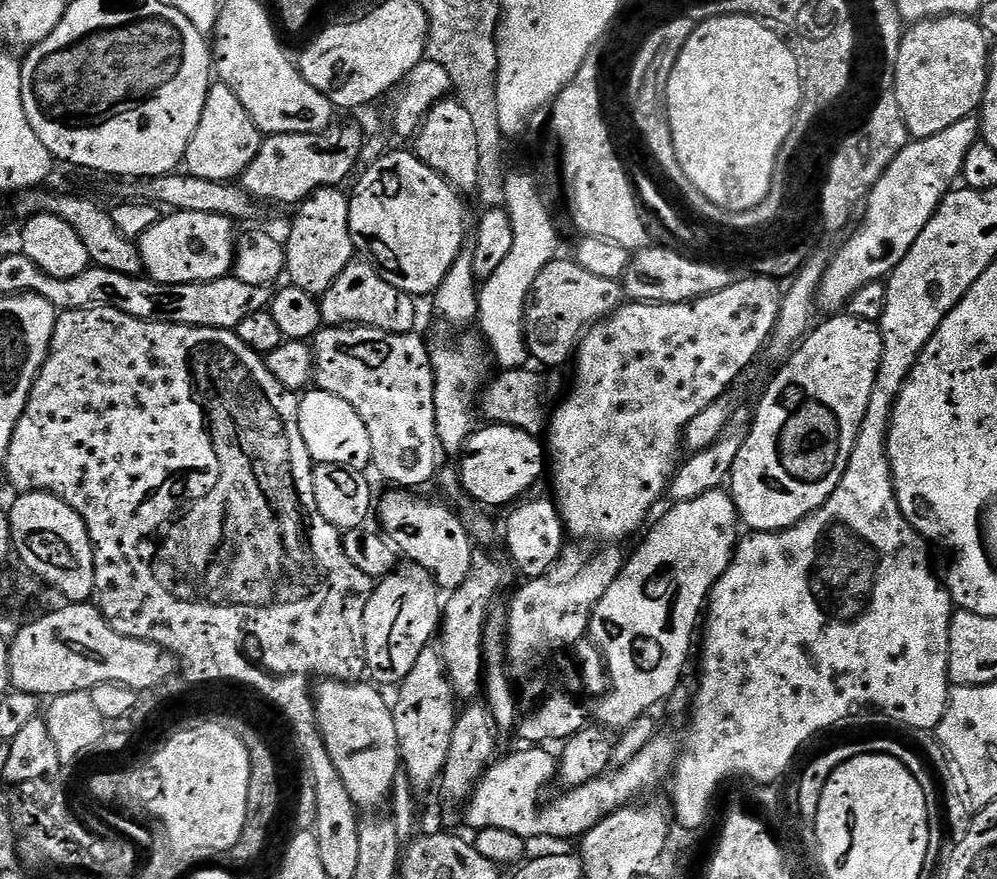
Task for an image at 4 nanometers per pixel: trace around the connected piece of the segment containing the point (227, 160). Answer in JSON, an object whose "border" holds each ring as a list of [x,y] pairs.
{"border":[[[216,82],[206,94],[206,106],[202,106],[202,118],[186,146],[182,164],[187,175],[210,182],[236,182],[254,162],[262,143],[260,127],[250,118],[250,110],[242,106],[238,94],[230,86]]]}

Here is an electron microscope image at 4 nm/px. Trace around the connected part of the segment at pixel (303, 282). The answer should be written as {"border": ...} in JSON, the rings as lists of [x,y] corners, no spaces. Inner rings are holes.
{"border":[[[339,187],[319,188],[315,194],[309,196],[307,200],[299,205],[300,213],[296,216],[296,221],[292,224],[292,233],[286,239],[286,276],[291,287],[306,290],[311,296],[317,298],[323,296],[330,286],[334,286],[334,278],[346,270],[346,266],[351,264],[357,255],[355,246],[352,244],[350,234],[350,210],[348,209],[349,197],[340,193]]]}

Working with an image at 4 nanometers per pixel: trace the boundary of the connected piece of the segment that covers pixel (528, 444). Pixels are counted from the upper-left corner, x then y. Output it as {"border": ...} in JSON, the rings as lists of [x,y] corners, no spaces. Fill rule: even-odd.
{"border":[[[493,423],[487,427],[477,427],[464,445],[459,457],[458,480],[481,506],[487,506],[491,500],[498,501],[501,506],[508,506],[519,501],[523,492],[530,491],[539,482],[543,472],[545,475],[546,448],[541,441],[541,445],[536,441],[539,439],[533,433],[520,428]]]}

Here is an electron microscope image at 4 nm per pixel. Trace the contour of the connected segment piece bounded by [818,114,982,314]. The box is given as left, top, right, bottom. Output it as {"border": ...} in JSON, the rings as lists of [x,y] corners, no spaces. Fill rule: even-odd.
{"border":[[[973,114],[931,138],[912,140],[900,151],[898,158],[890,162],[882,178],[868,193],[862,208],[864,221],[855,225],[852,237],[825,269],[818,301],[825,313],[836,314],[847,309],[863,288],[892,275],[902,258],[906,258],[910,246],[918,242],[918,234],[926,230],[926,222],[934,218],[945,196],[953,191],[955,184],[952,183],[961,179],[966,154],[970,154],[981,136],[981,117]]]}

